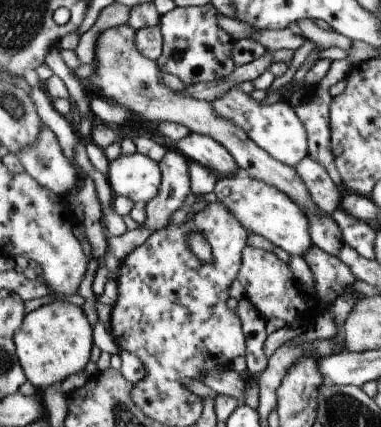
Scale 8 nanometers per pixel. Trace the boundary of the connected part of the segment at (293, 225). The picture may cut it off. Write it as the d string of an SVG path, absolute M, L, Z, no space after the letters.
M240 173L238 176L220 177L214 192L218 202L227 206L249 233L262 235L290 256L304 258L314 248L307 215L287 193L275 185Z

